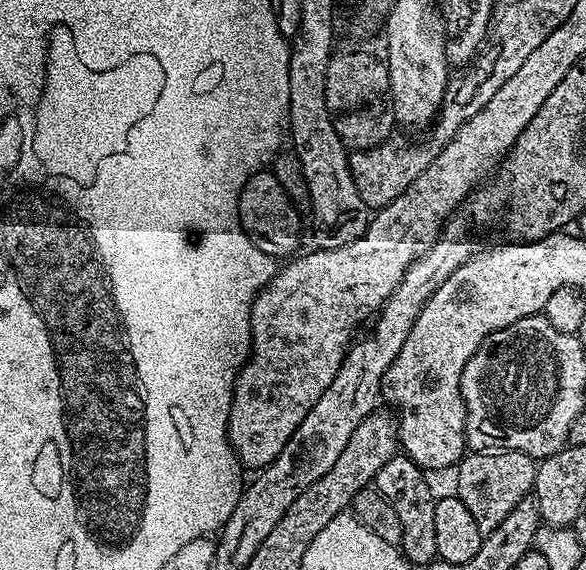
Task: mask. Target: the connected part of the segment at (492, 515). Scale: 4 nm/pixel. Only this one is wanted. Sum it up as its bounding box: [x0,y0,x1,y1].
[456,451,535,535]

